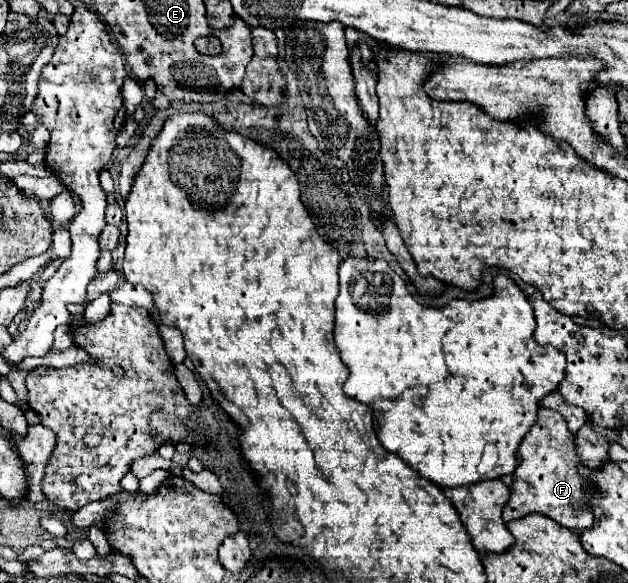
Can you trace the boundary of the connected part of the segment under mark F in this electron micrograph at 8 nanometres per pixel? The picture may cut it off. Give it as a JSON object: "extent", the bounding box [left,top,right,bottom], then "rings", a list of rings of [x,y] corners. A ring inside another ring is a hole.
{"extent":[502,407,594,531],"rings":[[[546,407],[538,409],[538,419],[522,439],[516,455],[518,465],[512,473],[514,481],[510,487],[510,501],[502,511],[504,521],[512,521],[528,513],[542,513],[568,529],[580,531],[592,527],[594,515],[590,511],[590,501],[586,501],[590,495],[588,481],[576,471],[582,461],[576,457],[574,437],[558,411]]]}

